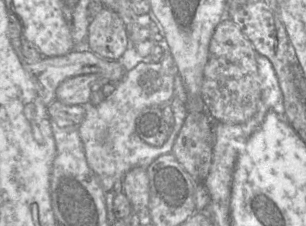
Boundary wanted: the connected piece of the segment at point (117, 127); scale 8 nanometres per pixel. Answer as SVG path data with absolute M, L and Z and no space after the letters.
M163 40L163 55L158 62L140 62L127 71L116 84L115 90L98 105L84 105L86 113L78 125L78 131L84 146L87 163L98 177L105 192L108 192L118 179L123 180L125 174L133 168L147 167L160 155L172 153L177 135L169 135L165 143L153 147L145 143L136 132L136 118L147 107L169 103L174 97L174 79L178 74L177 66L171 51Z

